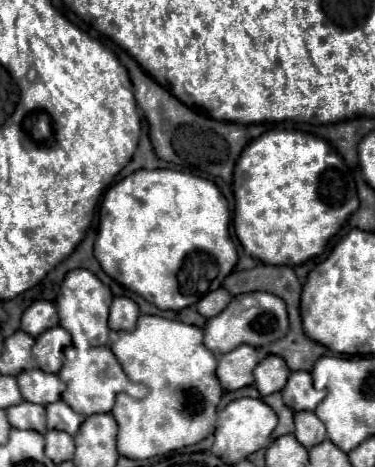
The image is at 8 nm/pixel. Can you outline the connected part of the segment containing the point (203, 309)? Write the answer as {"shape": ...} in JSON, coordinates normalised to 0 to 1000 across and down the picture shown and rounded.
{"shape":[[[584,617],[573,625],[557,625],[541,642],[525,647],[525,668],[547,681],[568,681],[579,677],[589,664],[600,664],[600,655],[611,651],[616,630],[600,617]]]}

